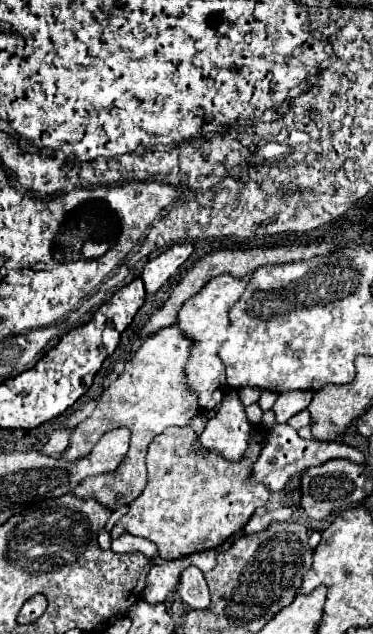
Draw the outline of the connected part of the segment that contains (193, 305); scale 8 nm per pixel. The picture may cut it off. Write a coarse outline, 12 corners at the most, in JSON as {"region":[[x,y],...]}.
{"region":[[233,275],[211,279],[179,313],[195,341],[187,385],[213,409],[229,391],[219,345],[229,309],[247,289]]}

